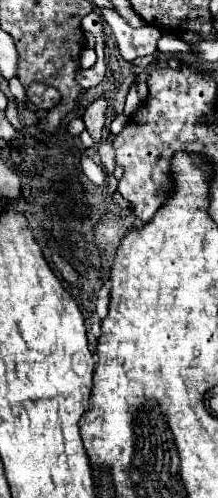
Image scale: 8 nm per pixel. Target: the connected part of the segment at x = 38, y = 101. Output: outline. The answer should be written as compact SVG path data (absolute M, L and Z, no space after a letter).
M31 83L25 89L25 93L27 93L27 105L33 105L37 111L49 111L61 99L57 89L49 87L49 85L43 85L43 83Z

